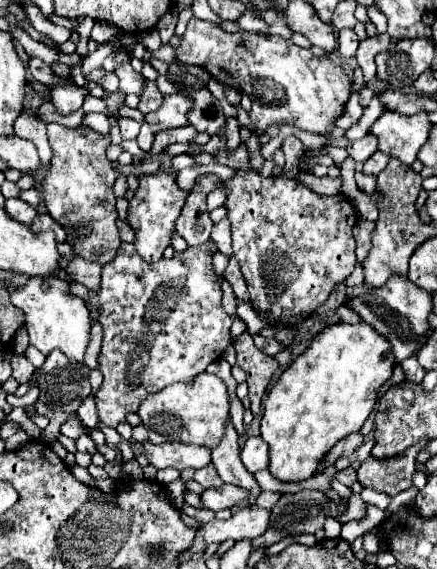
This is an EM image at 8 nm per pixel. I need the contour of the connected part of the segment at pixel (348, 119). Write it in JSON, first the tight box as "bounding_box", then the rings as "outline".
{"bounding_box":[336,92,364,130],"outline":[[[352,92],[352,94],[350,94],[350,100],[348,100],[348,104],[346,104],[346,112],[342,114],[342,120],[338,120],[336,126],[338,126],[338,128],[344,128],[344,130],[352,128],[352,126],[360,120],[362,112],[364,112],[364,108],[362,108],[362,104],[360,104],[360,92]]]}

